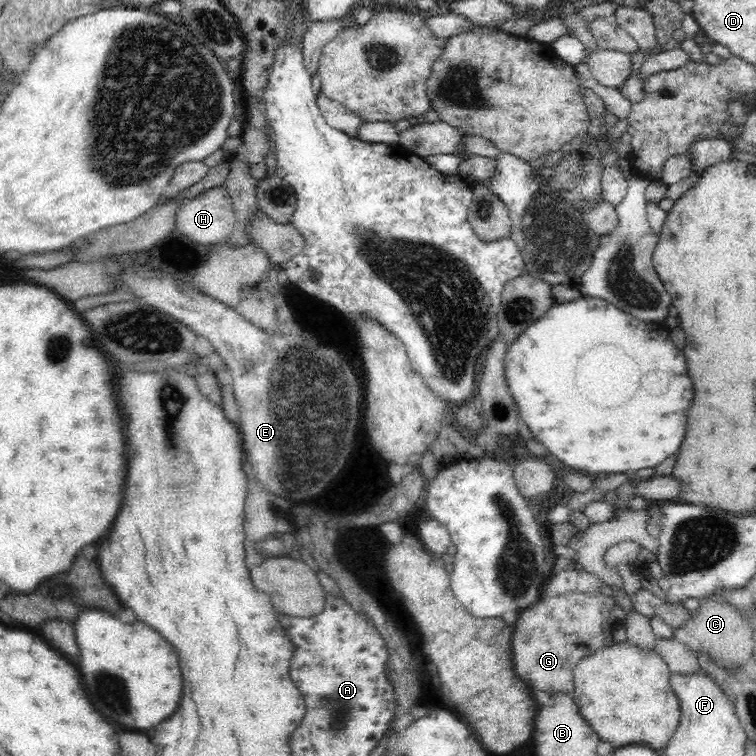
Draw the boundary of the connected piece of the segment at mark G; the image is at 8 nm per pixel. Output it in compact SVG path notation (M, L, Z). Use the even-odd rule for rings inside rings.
M570 593L566 596L555 596L552 599L540 597L535 604L519 611L518 614L518 624L512 640L516 676L532 691L542 690L550 698L554 694L565 694L576 702L573 668L585 656L594 654L599 648L610 644L613 641L614 632L624 625L626 616L627 614L620 607L620 602L614 602L604 594L588 596Z

